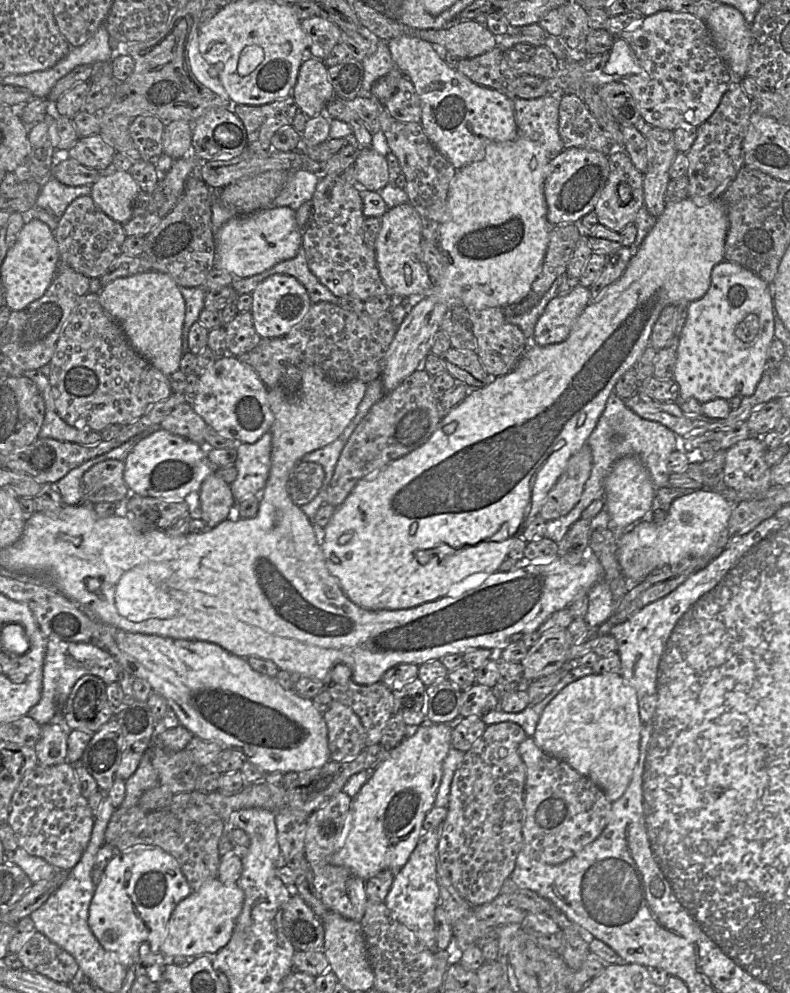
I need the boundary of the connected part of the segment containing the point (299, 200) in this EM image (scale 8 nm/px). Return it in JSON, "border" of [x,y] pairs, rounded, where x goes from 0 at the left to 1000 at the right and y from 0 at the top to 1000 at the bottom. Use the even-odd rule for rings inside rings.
{"border":[[[372,171],[342,208],[363,207],[376,211],[384,204],[394,203],[404,176],[391,171]]]}

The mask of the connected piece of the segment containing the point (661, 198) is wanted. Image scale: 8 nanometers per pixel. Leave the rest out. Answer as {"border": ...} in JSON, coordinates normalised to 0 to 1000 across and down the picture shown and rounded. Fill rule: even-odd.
{"border":[[[825,129],[816,139],[820,143],[820,169],[814,181],[815,207],[833,220],[844,208],[842,195],[849,182],[847,171],[858,153],[852,132]]]}

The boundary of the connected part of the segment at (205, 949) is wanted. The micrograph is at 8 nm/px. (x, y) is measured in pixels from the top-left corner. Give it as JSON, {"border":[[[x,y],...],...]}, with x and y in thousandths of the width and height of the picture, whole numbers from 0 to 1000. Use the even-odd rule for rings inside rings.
{"border":[[[276,884],[261,887],[222,912],[203,960],[210,964],[273,961],[290,949],[308,910],[309,898],[300,889],[285,890]]]}

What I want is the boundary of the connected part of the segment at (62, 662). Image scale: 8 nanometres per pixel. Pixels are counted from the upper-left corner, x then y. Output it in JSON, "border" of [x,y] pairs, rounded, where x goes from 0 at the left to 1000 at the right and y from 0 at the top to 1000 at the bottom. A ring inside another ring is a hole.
{"border":[[[59,645],[54,671],[52,703],[33,719],[52,731],[63,727],[78,727],[80,713],[95,688],[108,680],[119,680],[134,690],[147,687],[151,669],[132,653],[110,647]]]}

